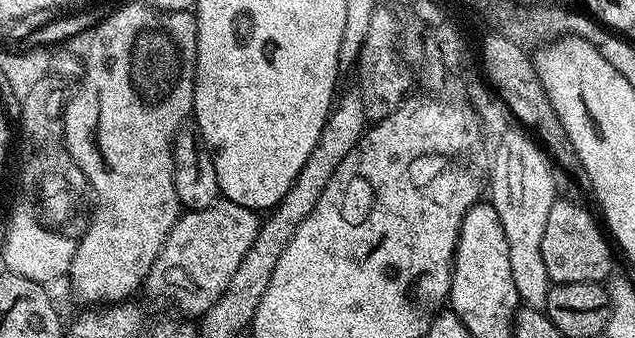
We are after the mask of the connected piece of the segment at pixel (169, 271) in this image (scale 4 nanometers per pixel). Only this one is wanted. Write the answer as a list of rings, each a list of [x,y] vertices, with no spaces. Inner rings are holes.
[[[219,199],[211,207],[182,212],[171,227],[151,271],[145,276],[144,292],[153,297],[173,297],[178,314],[189,319],[200,319],[211,306],[227,291],[231,275],[235,275],[243,255],[251,251],[261,221],[254,210],[239,207]]]

